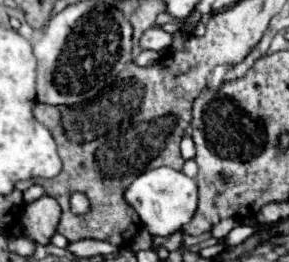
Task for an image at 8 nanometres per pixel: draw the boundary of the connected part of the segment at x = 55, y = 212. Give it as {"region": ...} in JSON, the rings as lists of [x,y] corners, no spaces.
{"region":[[[43,196],[31,204],[25,206],[23,210],[25,218],[21,216],[21,222],[25,226],[25,232],[31,236],[31,240],[35,240],[37,244],[49,244],[51,236],[57,230],[59,224],[59,216],[61,216],[61,208],[57,204],[55,198],[51,196]]]}

